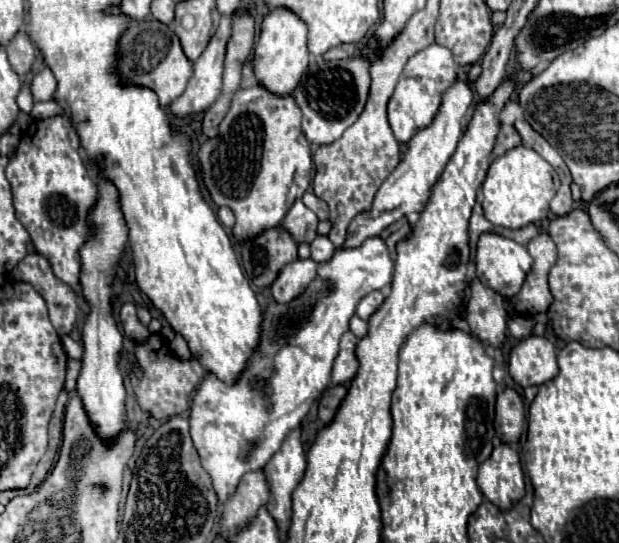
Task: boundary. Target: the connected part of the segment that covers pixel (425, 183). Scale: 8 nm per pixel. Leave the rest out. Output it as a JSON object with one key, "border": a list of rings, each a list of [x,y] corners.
{"border":[[[457,78],[445,92],[443,92],[443,100],[439,106],[439,112],[435,114],[433,122],[425,128],[419,130],[407,144],[407,152],[403,154],[399,166],[389,174],[389,178],[383,182],[383,186],[379,188],[373,208],[369,212],[359,214],[351,226],[349,226],[349,234],[347,234],[347,248],[355,248],[359,246],[365,238],[371,236],[379,236],[389,224],[393,224],[395,220],[411,214],[411,212],[421,212],[423,204],[429,198],[431,186],[435,184],[435,180],[439,178],[441,170],[445,168],[447,160],[451,158],[451,154],[457,148],[457,142],[463,134],[463,124],[465,124],[465,116],[467,110],[471,106],[471,102],[475,100],[473,94],[473,86],[469,84],[469,80]]]}

